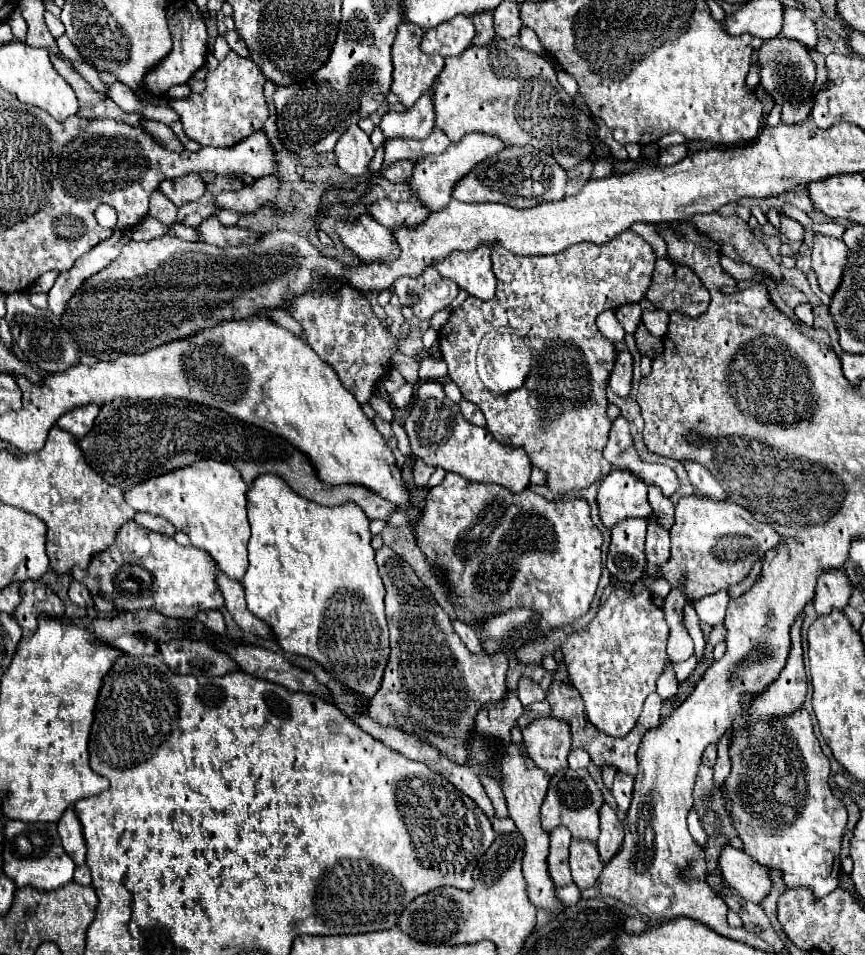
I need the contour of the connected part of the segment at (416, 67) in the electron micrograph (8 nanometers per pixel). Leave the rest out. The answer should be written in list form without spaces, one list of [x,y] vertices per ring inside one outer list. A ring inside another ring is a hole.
[[[400,23],[398,33],[392,45],[392,61],[394,61],[394,75],[392,75],[392,93],[400,97],[400,103],[406,107],[412,107],[424,91],[436,81],[438,73],[444,67],[444,59],[436,55],[426,55],[420,51],[420,41],[422,41],[424,31],[418,25],[412,23]]]

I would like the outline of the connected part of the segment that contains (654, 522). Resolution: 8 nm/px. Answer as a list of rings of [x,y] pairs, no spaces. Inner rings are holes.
[[[652,513],[648,517],[646,555],[648,555],[646,573],[650,573],[650,575],[656,575],[658,565],[668,561],[668,557],[670,557],[670,529],[658,523],[658,515],[656,513]]]

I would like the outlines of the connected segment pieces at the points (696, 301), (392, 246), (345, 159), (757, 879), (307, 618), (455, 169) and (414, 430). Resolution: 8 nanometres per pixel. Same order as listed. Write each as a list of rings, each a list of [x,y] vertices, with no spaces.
[[[658,259],[646,299],[654,303],[656,309],[668,313],[678,309],[696,317],[708,307],[710,295],[690,269],[684,269],[668,259]]]
[[[370,215],[360,217],[356,223],[338,223],[336,233],[340,241],[366,263],[388,263],[400,257],[400,247],[394,243],[392,231],[376,223]]]
[[[352,125],[348,127],[346,133],[342,133],[334,153],[336,153],[336,163],[344,173],[368,175],[366,165],[372,161],[374,149],[368,135],[358,125]]]
[[[726,845],[720,853],[718,865],[728,885],[736,889],[738,895],[744,897],[746,901],[760,905],[770,895],[772,889],[770,869],[760,865],[758,861],[752,861],[752,857],[748,857],[744,851]]]
[[[256,477],[248,493],[248,519],[252,537],[248,541],[250,567],[242,579],[248,609],[266,621],[284,651],[310,657],[326,667],[334,679],[368,699],[380,687],[388,661],[388,625],[384,617],[384,585],[370,547],[370,519],[356,505],[324,507],[292,493],[280,477]]]
[[[468,133],[458,143],[452,143],[444,153],[440,153],[440,155],[428,155],[424,161],[416,163],[410,185],[418,191],[418,197],[420,197],[422,203],[426,203],[432,211],[440,211],[452,199],[450,191],[452,191],[454,183],[460,177],[464,177],[474,165],[478,165],[480,161],[496,155],[502,149],[506,149],[506,145],[498,137],[488,137],[484,133]]]
[[[426,381],[418,387],[404,427],[410,437],[412,453],[416,453],[428,465],[460,473],[468,481],[498,483],[512,493],[522,493],[530,485],[532,463],[524,449],[502,445],[488,433],[488,429],[466,423],[460,417],[458,405],[444,395],[442,385],[436,381]]]

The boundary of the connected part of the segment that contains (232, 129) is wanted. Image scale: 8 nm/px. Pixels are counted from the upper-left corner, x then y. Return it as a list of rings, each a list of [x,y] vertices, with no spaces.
[[[228,53],[226,59],[206,75],[206,89],[200,95],[192,93],[188,99],[168,101],[168,107],[182,117],[186,135],[200,145],[232,147],[244,137],[250,137],[254,131],[262,129],[264,121],[268,119],[268,109],[262,95],[264,81],[266,77],[250,57],[244,59],[236,53]]]

